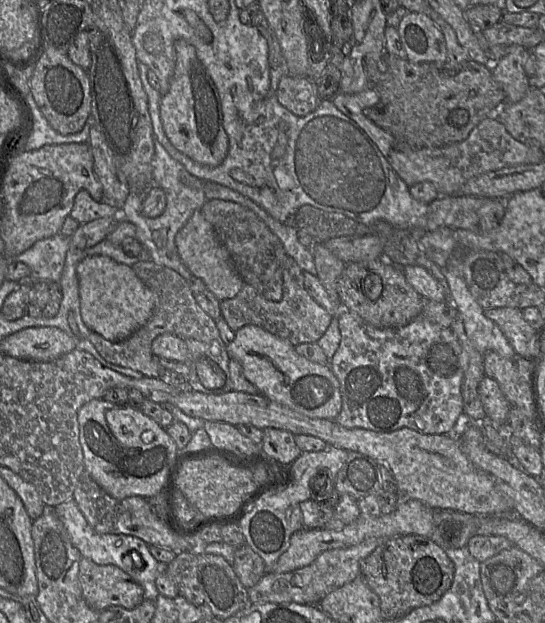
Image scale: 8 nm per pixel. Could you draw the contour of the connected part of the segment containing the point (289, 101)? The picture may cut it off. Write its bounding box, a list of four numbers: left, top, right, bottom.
[276,76,321,117]

